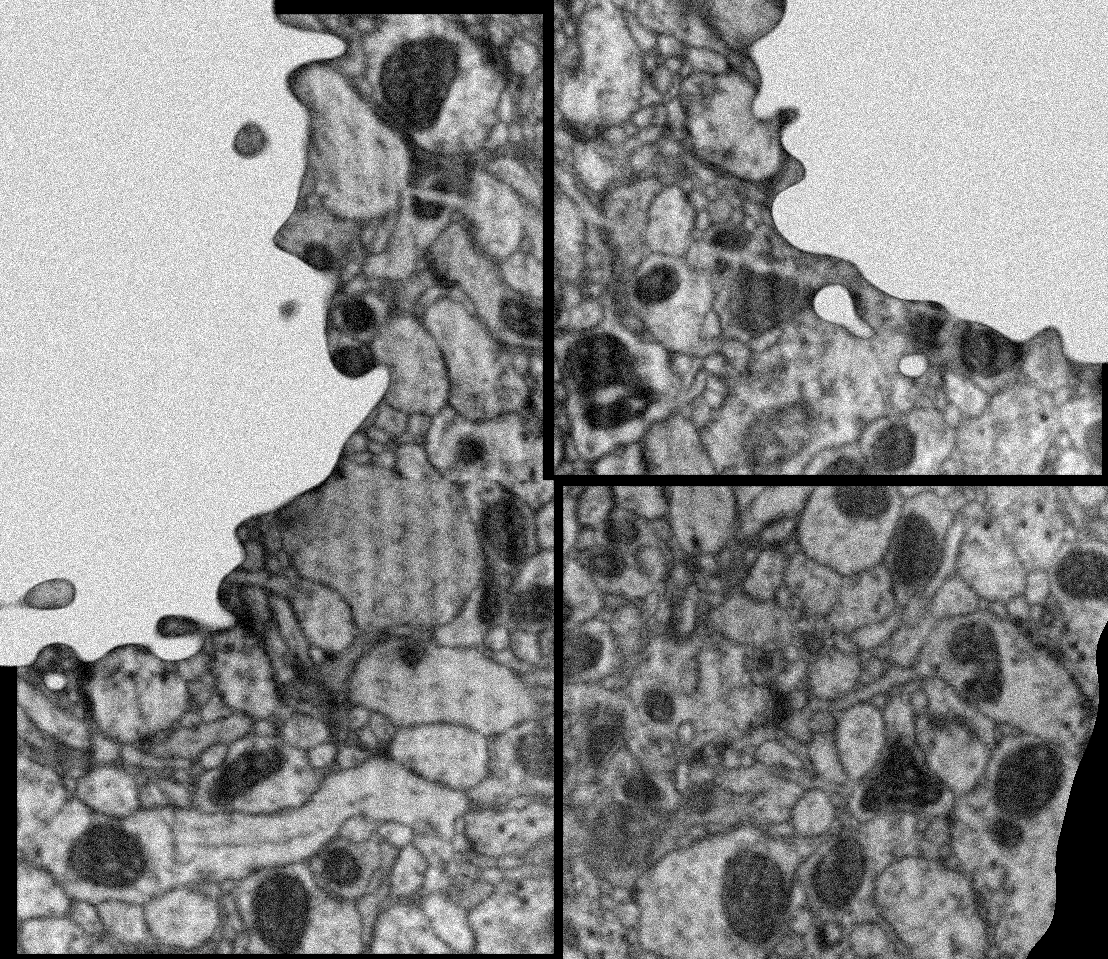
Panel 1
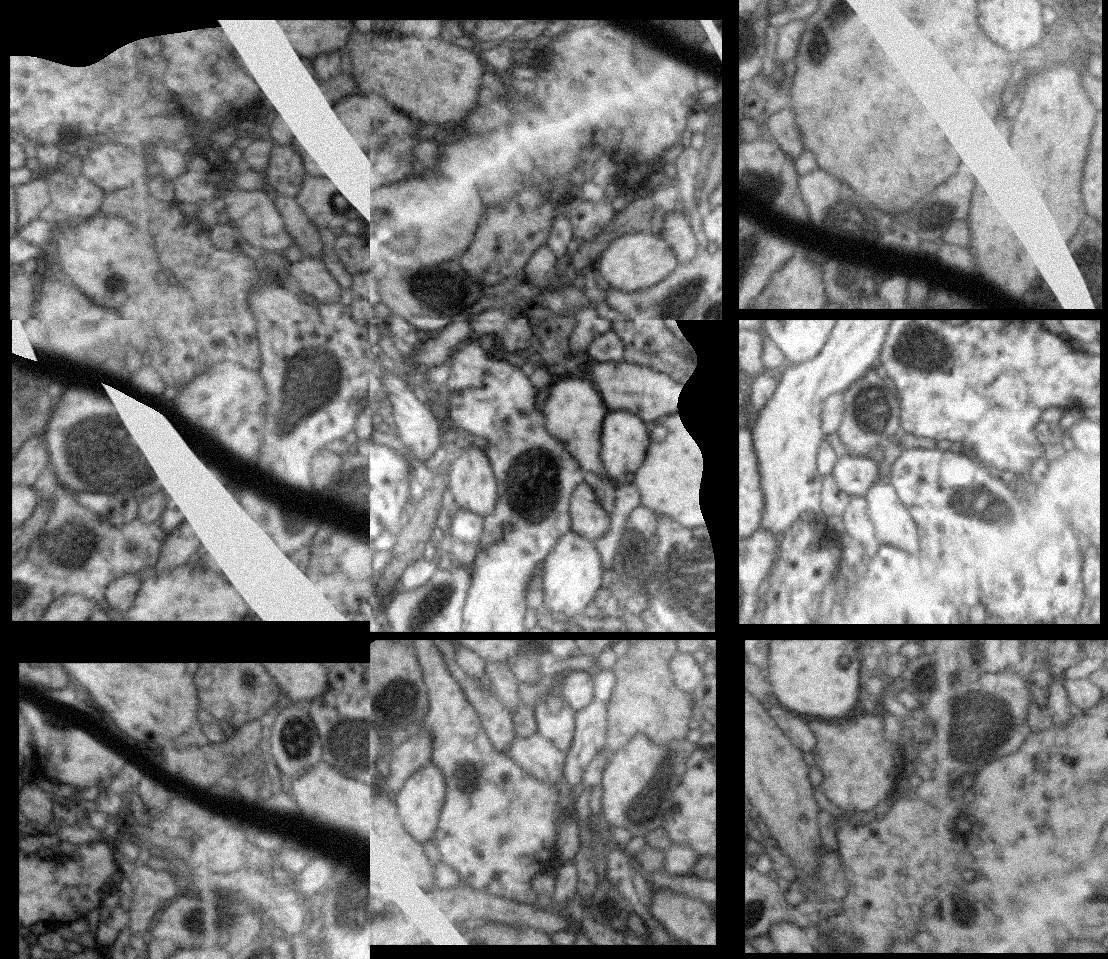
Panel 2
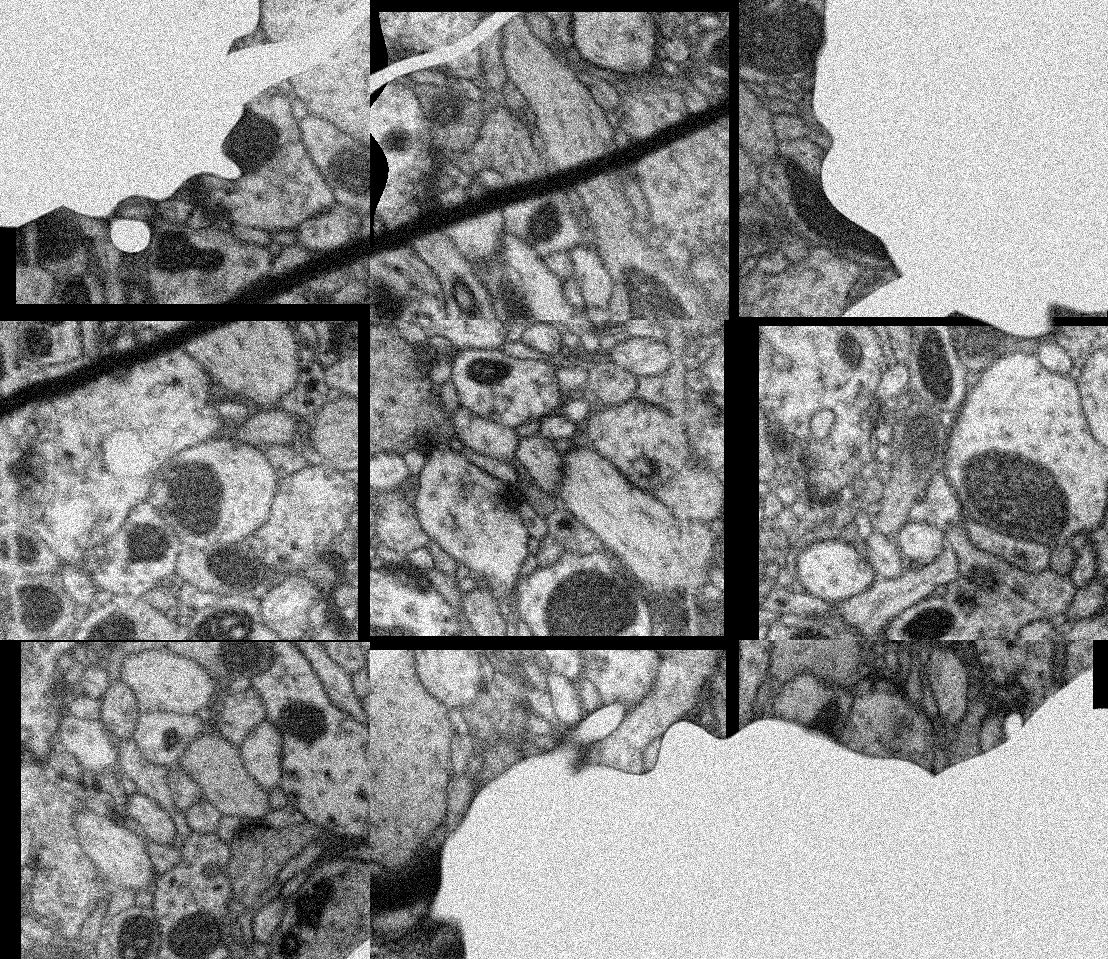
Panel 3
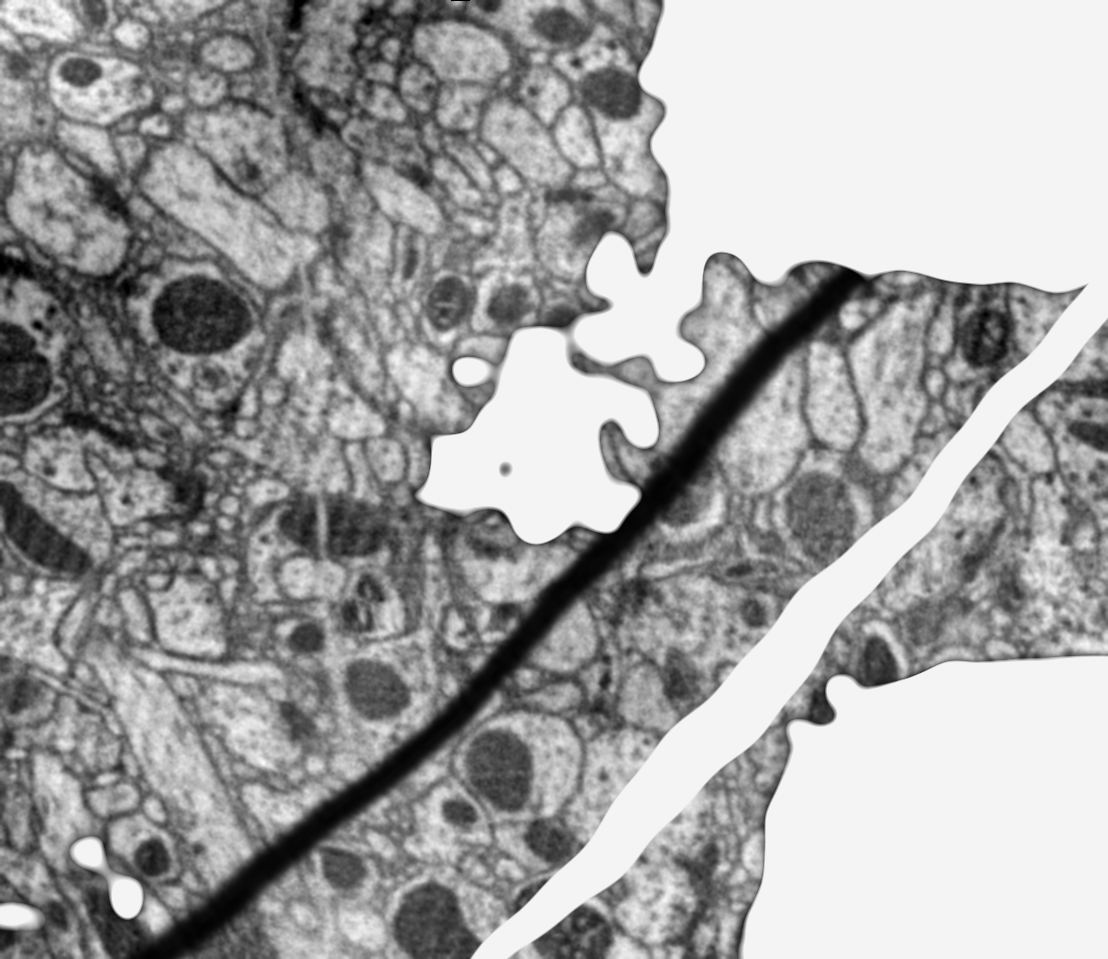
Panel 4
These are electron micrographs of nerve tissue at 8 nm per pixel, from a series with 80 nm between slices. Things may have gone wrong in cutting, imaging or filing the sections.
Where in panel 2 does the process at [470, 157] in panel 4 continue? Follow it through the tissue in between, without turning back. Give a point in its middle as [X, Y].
[306, 235]

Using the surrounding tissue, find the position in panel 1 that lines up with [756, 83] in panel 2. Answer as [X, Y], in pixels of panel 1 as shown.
[378, 422]

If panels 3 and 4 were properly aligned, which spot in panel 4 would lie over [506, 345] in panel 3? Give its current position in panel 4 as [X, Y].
[96, 45]

